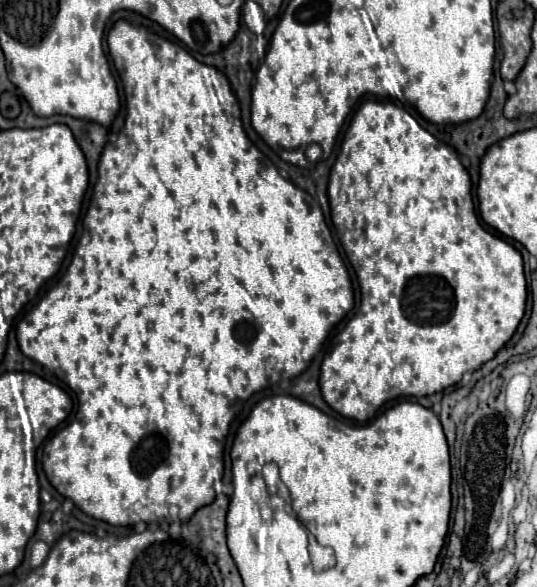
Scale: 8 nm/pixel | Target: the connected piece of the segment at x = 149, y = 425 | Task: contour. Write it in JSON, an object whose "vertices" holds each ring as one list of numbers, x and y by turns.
{"vertices":[[118,21,110,31,108,49,124,83,126,125,118,135,118,141,106,147,100,157,98,183,82,221,84,231,76,245,70,267,56,283,56,287,52,287,40,299,40,303,22,317,16,327,16,335,22,353,44,365,56,377,60,375,78,397,78,411,74,421,56,433,44,447,42,467,52,487,62,497,72,499,86,515,110,525,134,527,140,521,146,525,160,525,162,521,170,523,176,517,186,523,198,509,210,505,216,499,214,483,222,479,224,473,226,435,230,431,230,423,242,411,244,403,268,385,274,371,286,379,292,379,308,369,332,327,354,307,354,291,318,201,306,191,294,187,290,181,282,179,272,161,250,143,242,129,238,101,224,73,210,65,198,63,180,45,156,37,144,27,136,27,126,21]]}

